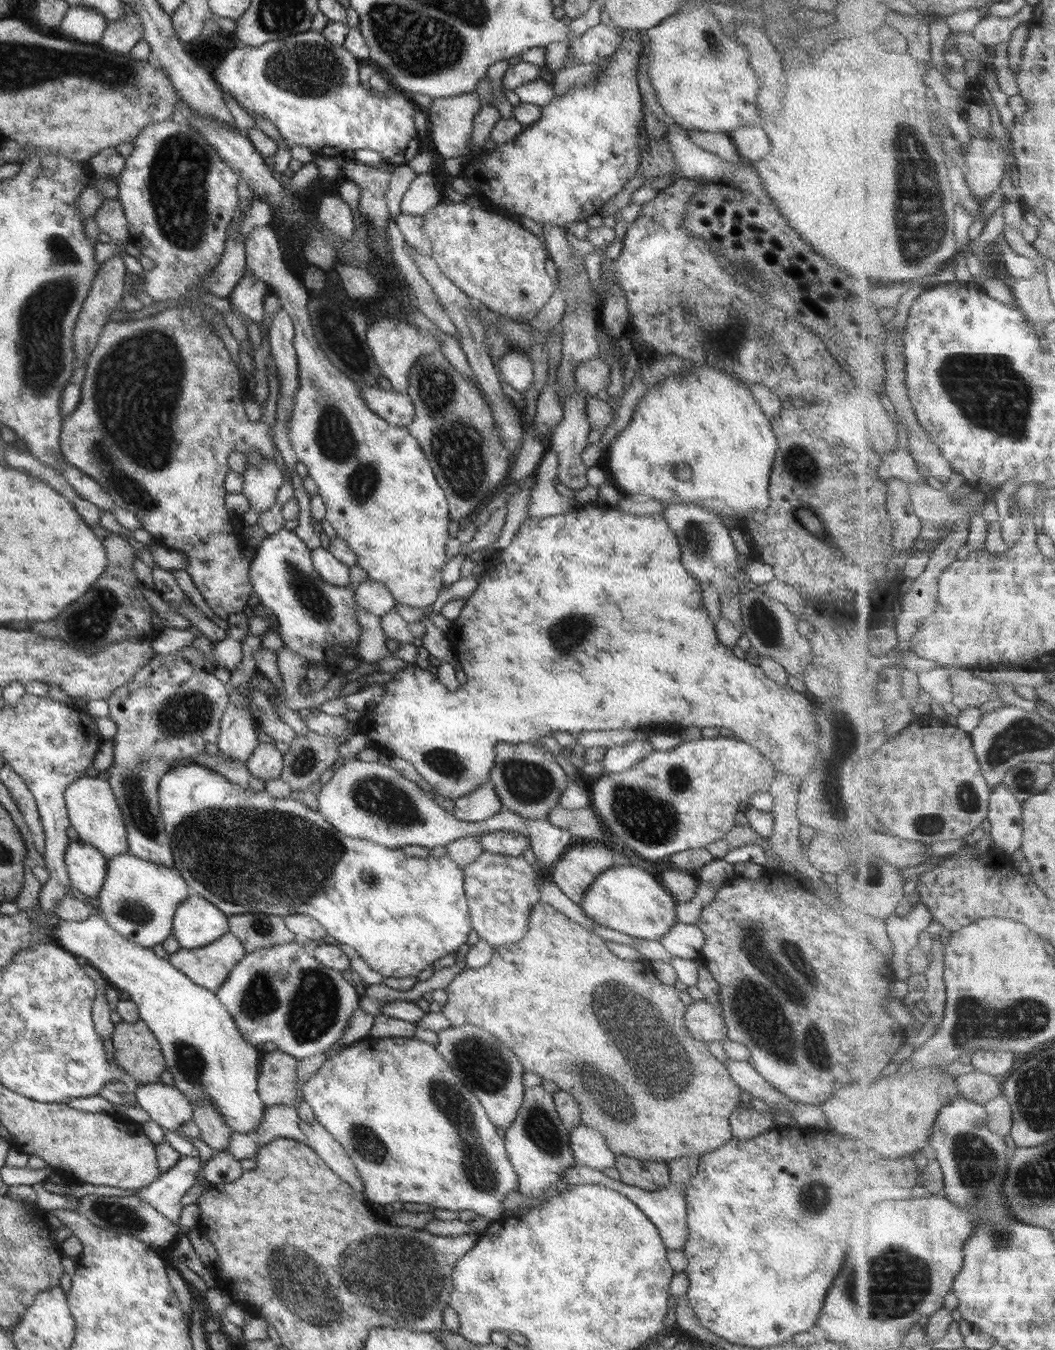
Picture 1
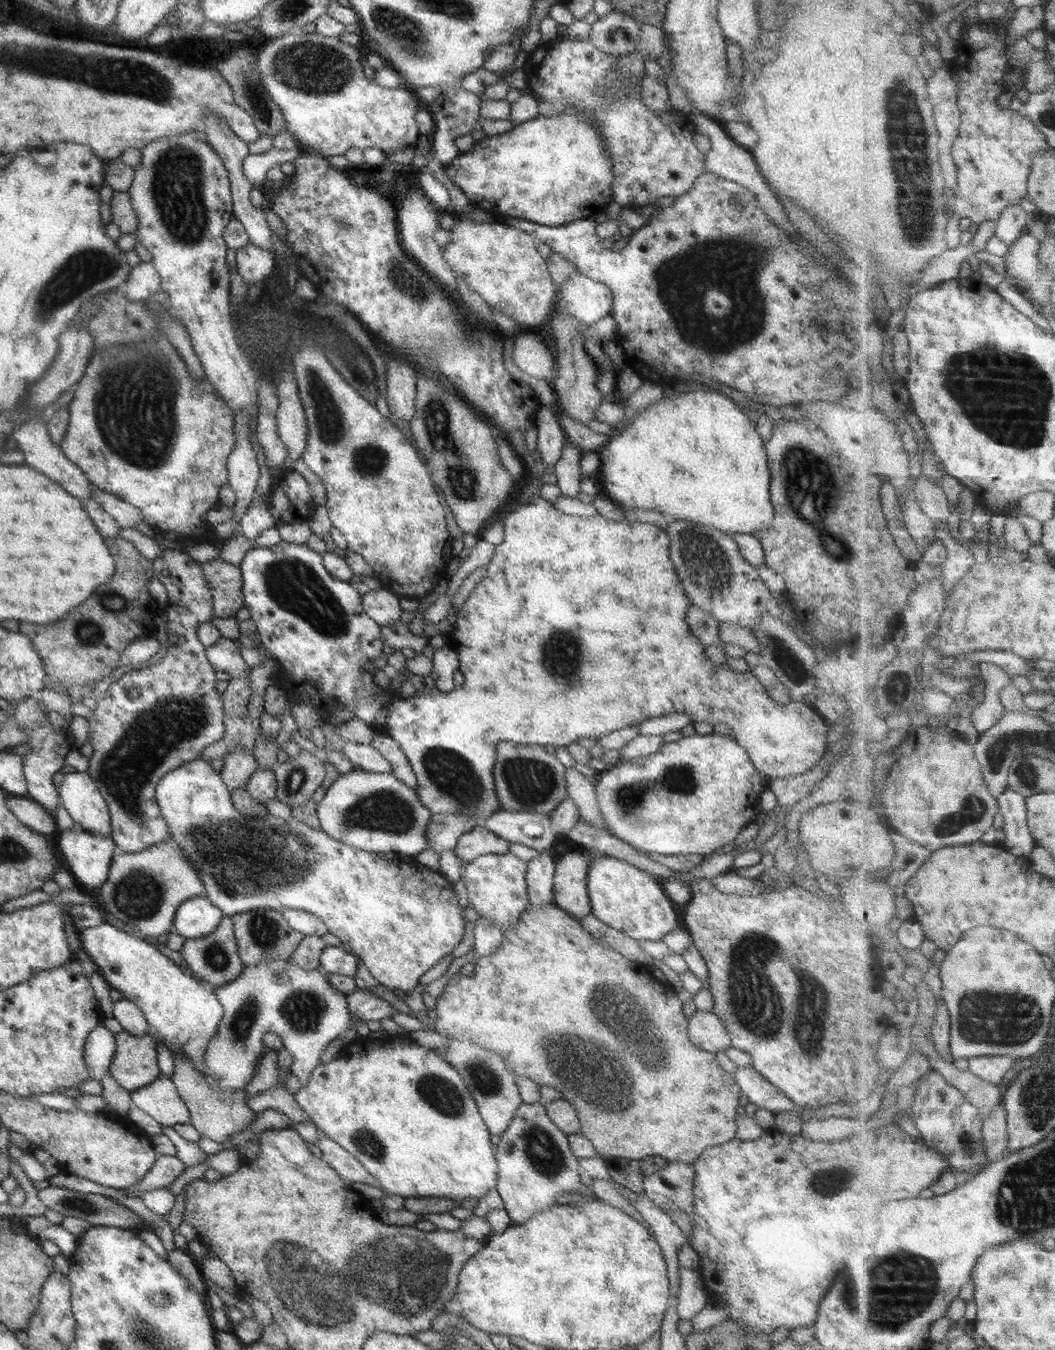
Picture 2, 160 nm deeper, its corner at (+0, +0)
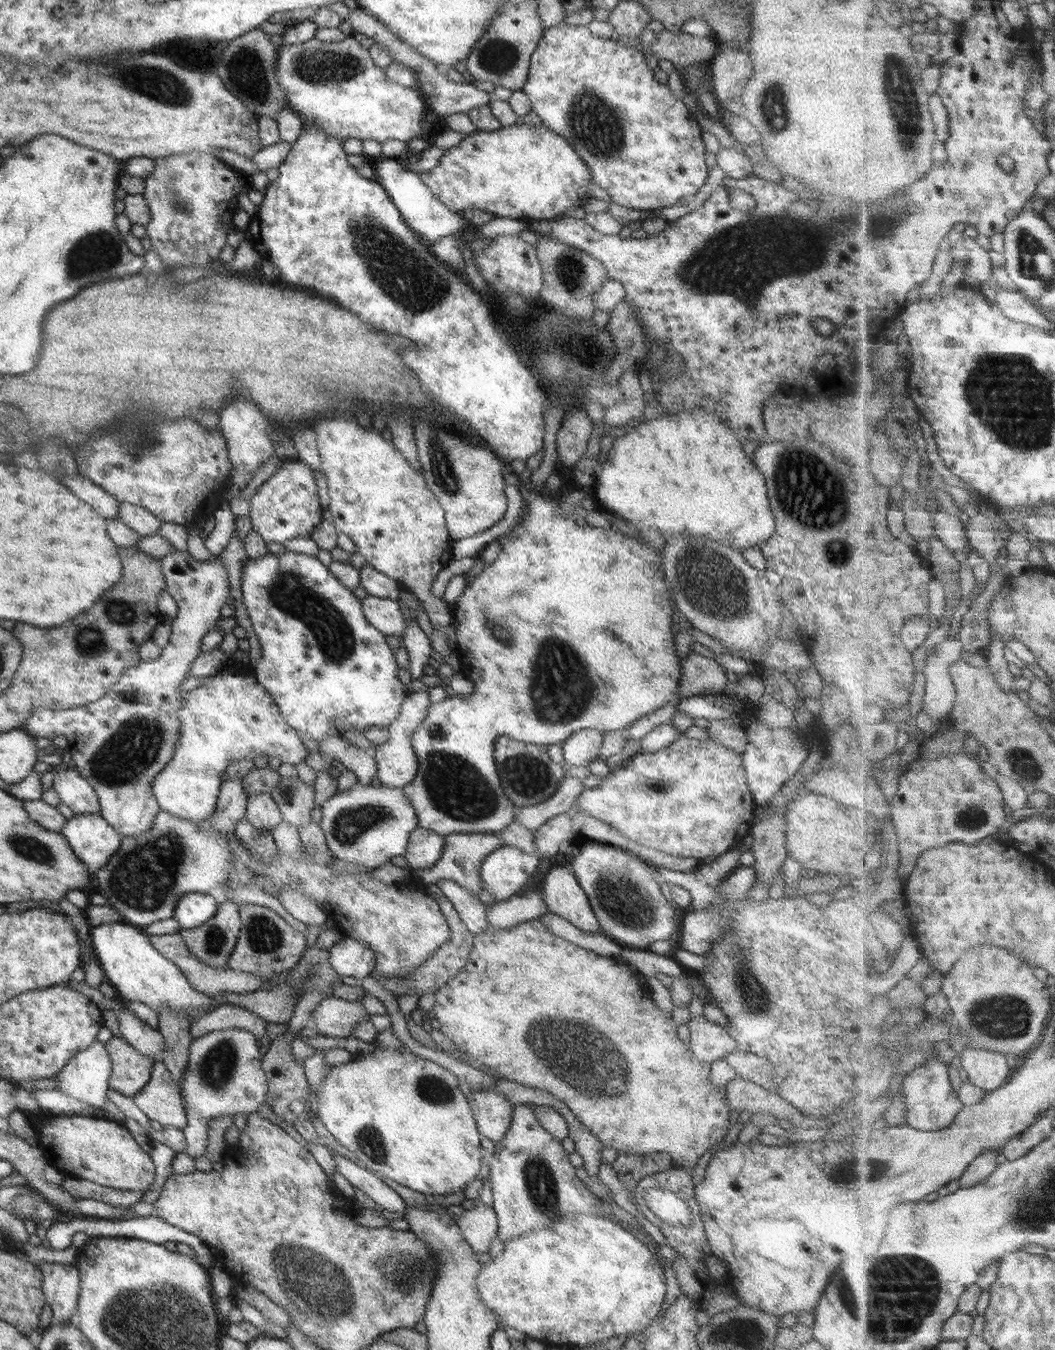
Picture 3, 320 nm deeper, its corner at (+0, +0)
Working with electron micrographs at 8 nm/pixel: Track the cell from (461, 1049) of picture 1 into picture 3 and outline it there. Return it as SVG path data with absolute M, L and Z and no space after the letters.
M496 1084L486 1090L471 1088L471 1092L467 1098L477 1132L497 1144L511 1124L514 1106L498 1093Z

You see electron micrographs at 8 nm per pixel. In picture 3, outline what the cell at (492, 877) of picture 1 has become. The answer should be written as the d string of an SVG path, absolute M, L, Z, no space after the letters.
M504 841L481 862L477 883L492 894L494 902L513 896L535 872L540 857L506 845Z

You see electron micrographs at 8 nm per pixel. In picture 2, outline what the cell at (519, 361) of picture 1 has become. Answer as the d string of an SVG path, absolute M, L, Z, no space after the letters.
M523 330L521 336L515 336L512 342L511 360L521 372L546 383L556 378L559 369L556 359L543 341Z

